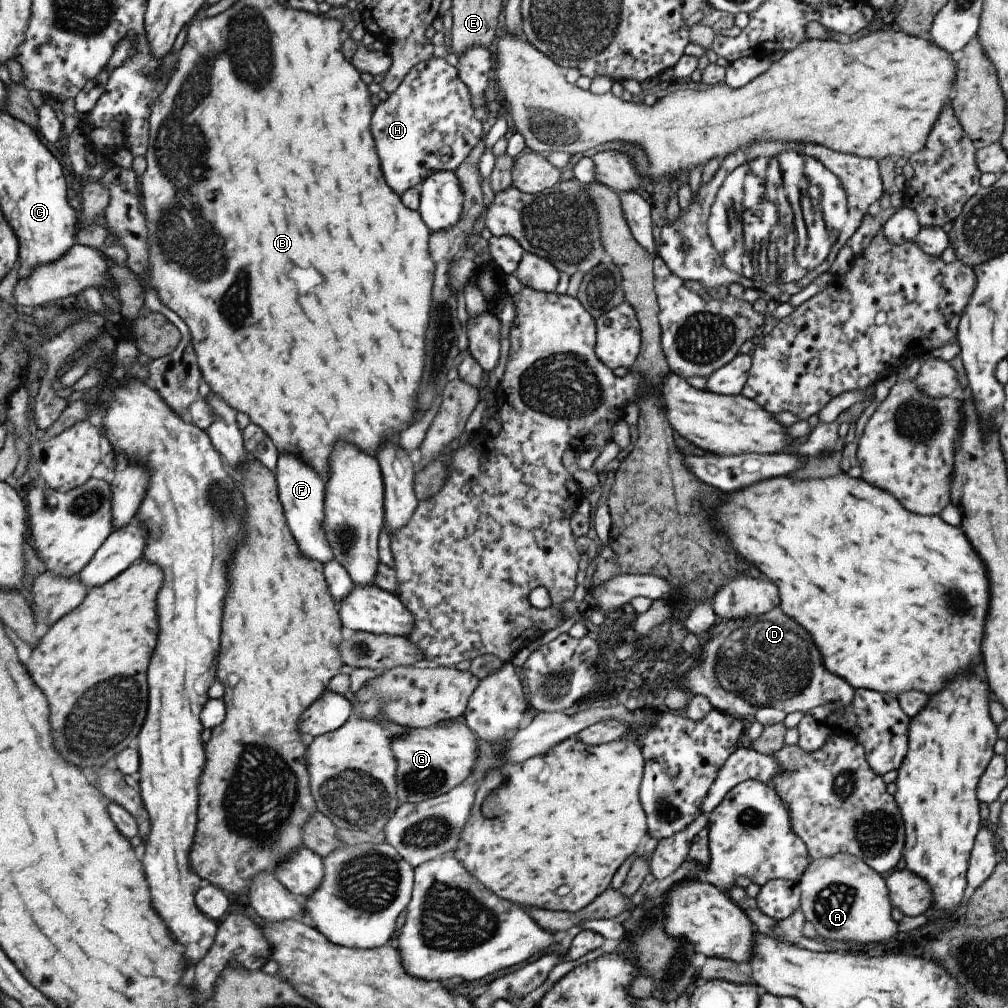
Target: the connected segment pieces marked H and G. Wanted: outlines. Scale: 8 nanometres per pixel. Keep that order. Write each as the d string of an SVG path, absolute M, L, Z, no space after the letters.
M436 57L414 66L388 99L376 101L376 106L378 108L372 114L372 134L376 140L382 174L398 196L409 188L420 186L433 172L455 171L474 145L482 141L482 118L475 112L468 87L459 79L454 59Z
M457 720L428 728L407 728L399 737L389 739L389 748L396 757L397 797L401 804L433 799L466 782L478 754L476 734Z

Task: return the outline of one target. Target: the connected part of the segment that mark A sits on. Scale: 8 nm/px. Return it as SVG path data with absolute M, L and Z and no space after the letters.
M840 853L813 859L798 882L801 890L800 912L812 922L822 940L828 938L874 944L888 940L899 932L898 923L892 917L893 904L885 879L854 854Z

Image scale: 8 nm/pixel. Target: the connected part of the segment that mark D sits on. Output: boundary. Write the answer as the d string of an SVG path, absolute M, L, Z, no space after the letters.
M778 606L768 614L737 618L733 621L719 620L718 624L711 628L708 642L701 649L702 654L698 658L701 664L692 671L686 670L684 688L690 689L694 696L705 696L716 710L726 711L735 717L741 716L739 719L752 716L763 706L778 708L788 714L795 710L807 713L826 705L837 705L844 709L852 704L854 694L857 693L857 689L850 686L849 682L832 674L824 666L814 639L806 634L802 626L798 626L798 622L782 614Z

